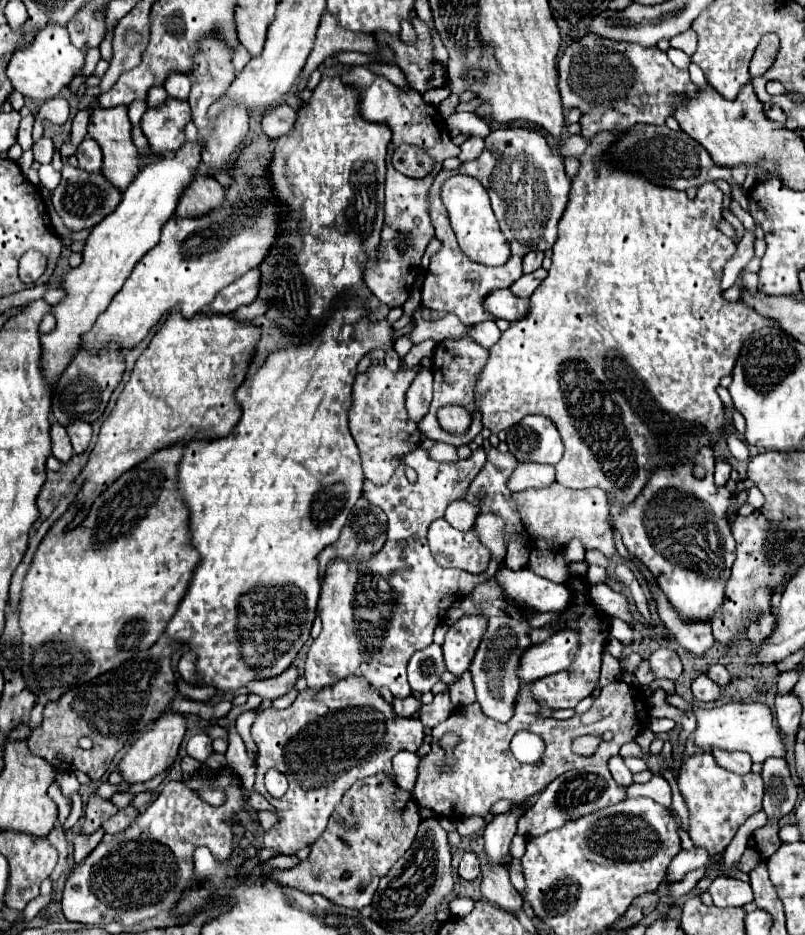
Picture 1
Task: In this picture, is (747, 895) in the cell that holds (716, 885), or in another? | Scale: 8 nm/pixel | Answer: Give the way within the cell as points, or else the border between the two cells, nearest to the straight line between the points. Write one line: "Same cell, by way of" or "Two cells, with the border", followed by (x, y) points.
Same cell, by way of (731, 888)

